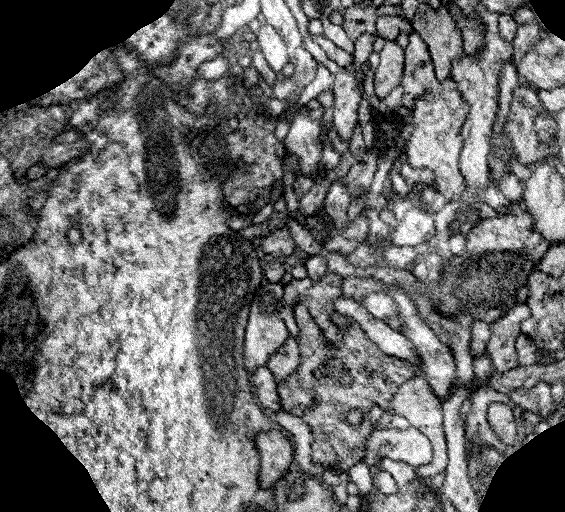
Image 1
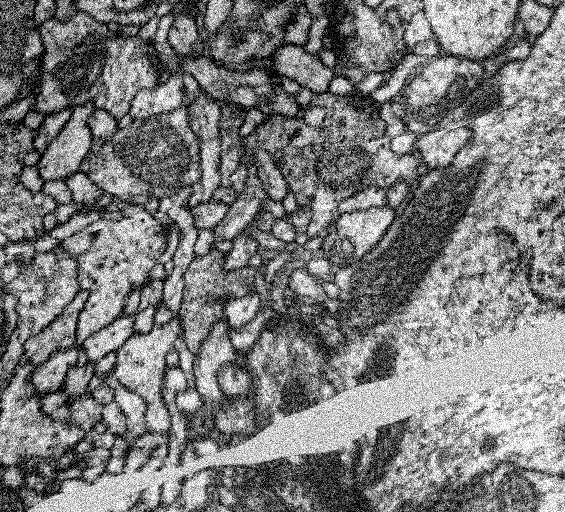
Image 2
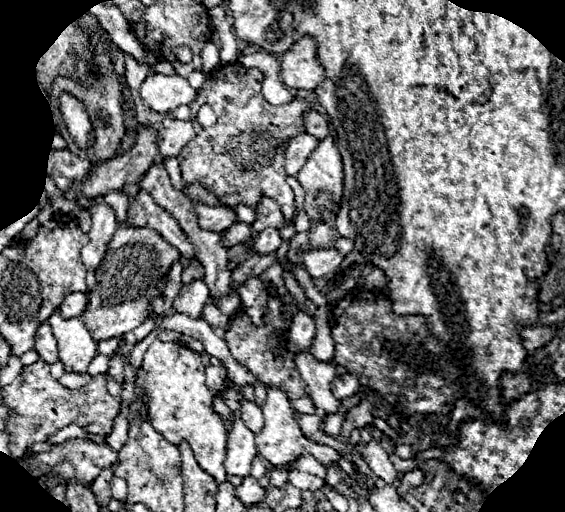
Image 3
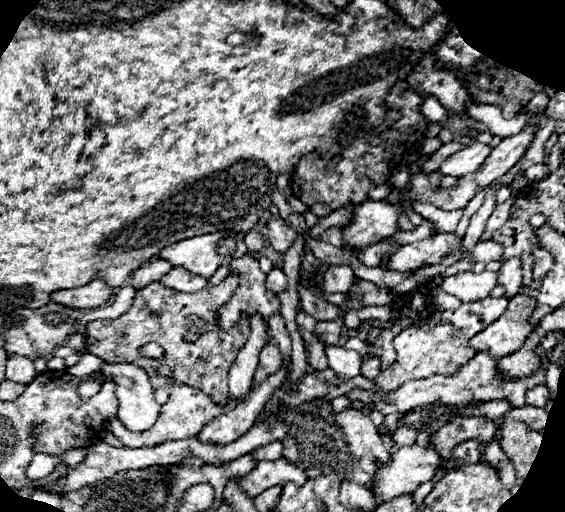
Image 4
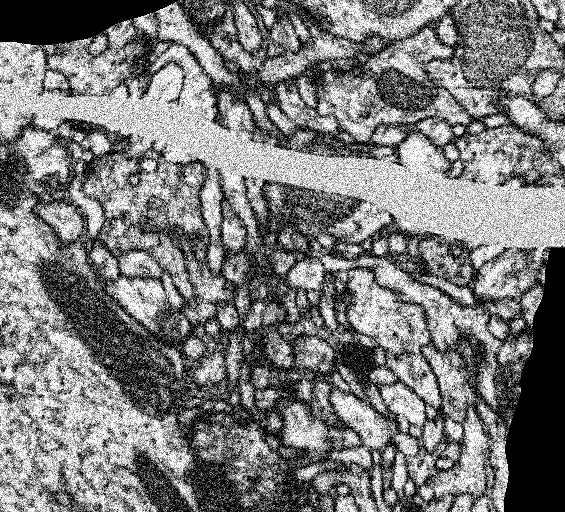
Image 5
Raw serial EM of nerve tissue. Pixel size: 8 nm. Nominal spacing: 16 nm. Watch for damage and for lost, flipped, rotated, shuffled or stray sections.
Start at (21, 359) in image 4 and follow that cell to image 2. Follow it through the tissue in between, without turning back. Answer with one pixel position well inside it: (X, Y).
(429, 49)

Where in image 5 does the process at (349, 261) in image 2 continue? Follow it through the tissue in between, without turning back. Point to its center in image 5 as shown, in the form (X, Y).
(145, 301)

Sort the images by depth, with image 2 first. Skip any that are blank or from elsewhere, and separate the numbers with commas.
2, 3, 5, 1, 4

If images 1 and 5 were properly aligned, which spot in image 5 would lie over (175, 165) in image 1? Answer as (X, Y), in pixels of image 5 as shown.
(182, 502)

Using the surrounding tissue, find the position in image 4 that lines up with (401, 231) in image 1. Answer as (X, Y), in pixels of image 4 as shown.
(337, 351)

